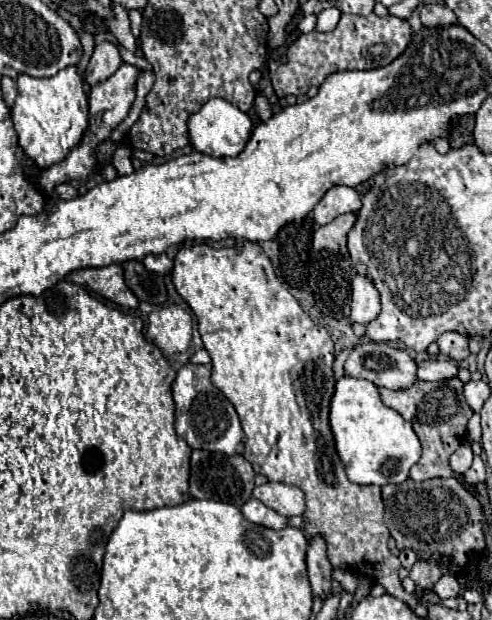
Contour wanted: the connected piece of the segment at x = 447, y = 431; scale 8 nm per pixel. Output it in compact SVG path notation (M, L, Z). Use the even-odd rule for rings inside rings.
M459 377L429 383L429 381L417 381L413 387L405 391L391 391L391 389L379 389L381 399L387 407L395 409L405 421L409 421L421 441L423 455L417 465L411 467L409 479L413 481L427 481L435 477L451 477L453 471L449 467L451 453L461 445L465 439L467 421L473 417L471 407L467 407L467 401L463 399L463 387L465 383Z

